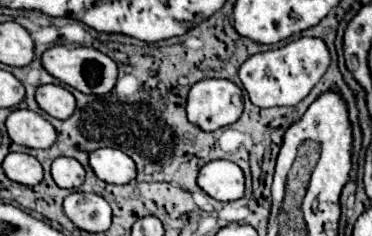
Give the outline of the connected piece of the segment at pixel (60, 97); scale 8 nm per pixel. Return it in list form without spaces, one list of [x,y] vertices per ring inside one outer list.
[[[42,85],[36,89],[36,103],[56,119],[68,119],[76,107],[74,95],[60,85]]]

